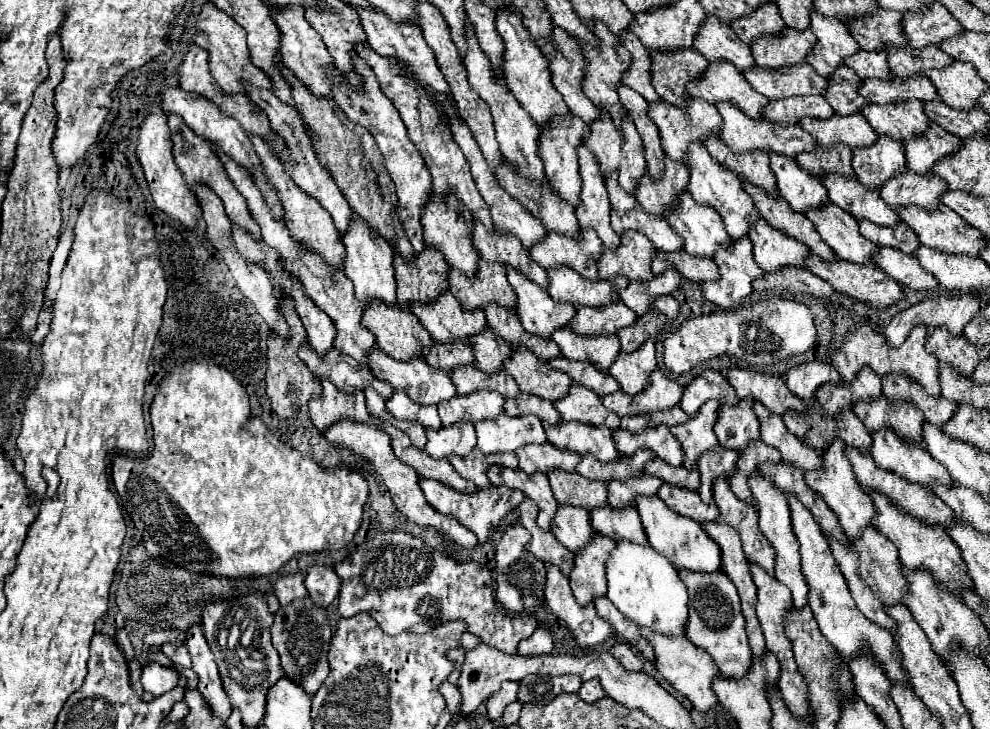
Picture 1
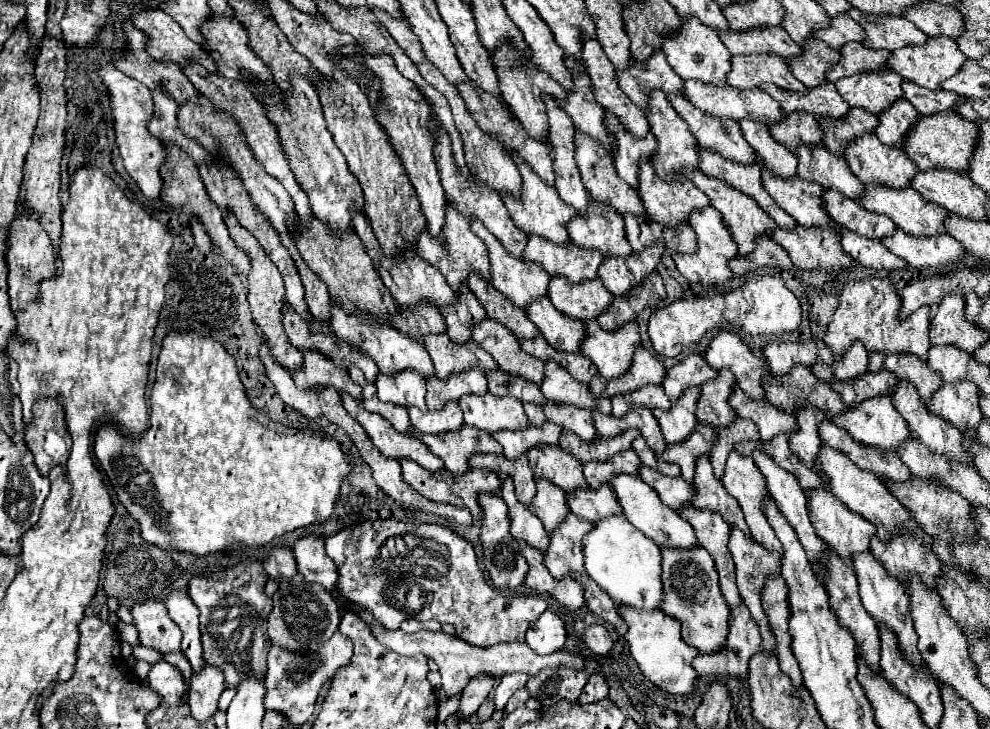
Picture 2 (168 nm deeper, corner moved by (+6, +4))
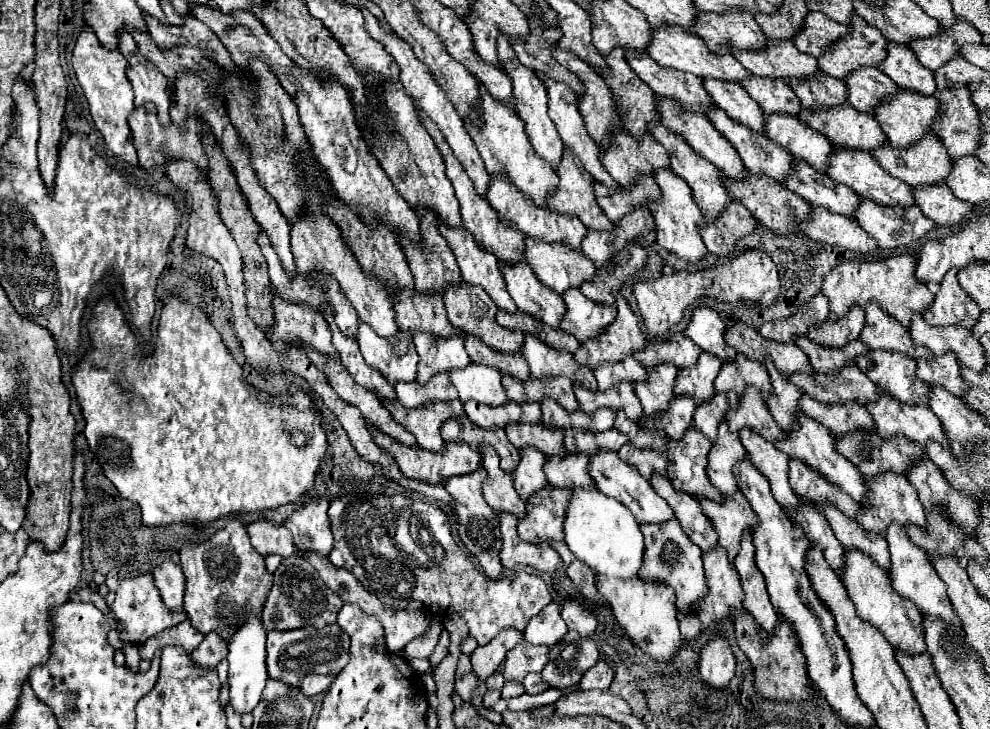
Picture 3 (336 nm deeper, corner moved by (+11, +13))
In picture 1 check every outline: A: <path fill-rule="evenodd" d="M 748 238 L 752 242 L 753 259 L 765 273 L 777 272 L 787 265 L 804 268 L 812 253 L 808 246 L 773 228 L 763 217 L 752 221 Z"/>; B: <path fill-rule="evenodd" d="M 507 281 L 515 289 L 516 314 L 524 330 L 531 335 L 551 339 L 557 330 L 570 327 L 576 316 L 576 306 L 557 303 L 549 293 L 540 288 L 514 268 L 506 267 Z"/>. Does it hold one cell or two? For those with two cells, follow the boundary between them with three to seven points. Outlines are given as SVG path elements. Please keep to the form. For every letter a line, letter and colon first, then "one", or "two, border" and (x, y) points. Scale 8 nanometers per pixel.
A: one
B: one

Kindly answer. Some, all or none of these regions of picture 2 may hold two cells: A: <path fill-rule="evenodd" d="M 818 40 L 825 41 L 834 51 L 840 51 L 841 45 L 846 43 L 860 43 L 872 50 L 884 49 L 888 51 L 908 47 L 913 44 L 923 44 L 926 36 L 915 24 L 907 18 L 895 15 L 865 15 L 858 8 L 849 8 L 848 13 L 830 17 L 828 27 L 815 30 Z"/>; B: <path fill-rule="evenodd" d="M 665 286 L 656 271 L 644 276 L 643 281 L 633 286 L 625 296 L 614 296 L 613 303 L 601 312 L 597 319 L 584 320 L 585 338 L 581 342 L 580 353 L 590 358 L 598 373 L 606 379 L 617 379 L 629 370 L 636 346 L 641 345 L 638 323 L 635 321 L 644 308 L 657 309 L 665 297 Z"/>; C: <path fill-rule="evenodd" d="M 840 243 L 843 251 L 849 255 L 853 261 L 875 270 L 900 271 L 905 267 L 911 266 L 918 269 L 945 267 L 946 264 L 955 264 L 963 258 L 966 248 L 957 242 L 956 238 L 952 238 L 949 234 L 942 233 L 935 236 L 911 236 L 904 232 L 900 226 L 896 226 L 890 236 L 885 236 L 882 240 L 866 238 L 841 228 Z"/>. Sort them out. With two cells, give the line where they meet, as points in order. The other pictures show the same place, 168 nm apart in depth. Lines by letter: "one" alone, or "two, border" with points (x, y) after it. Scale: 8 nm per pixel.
A: two, border (848, 13), (860, 25), (863, 31), (861, 42)
B: two, border (597, 319), (596, 321), (608, 331), (625, 322), (634, 321)
C: two, border (879, 241), (894, 254), (908, 265)

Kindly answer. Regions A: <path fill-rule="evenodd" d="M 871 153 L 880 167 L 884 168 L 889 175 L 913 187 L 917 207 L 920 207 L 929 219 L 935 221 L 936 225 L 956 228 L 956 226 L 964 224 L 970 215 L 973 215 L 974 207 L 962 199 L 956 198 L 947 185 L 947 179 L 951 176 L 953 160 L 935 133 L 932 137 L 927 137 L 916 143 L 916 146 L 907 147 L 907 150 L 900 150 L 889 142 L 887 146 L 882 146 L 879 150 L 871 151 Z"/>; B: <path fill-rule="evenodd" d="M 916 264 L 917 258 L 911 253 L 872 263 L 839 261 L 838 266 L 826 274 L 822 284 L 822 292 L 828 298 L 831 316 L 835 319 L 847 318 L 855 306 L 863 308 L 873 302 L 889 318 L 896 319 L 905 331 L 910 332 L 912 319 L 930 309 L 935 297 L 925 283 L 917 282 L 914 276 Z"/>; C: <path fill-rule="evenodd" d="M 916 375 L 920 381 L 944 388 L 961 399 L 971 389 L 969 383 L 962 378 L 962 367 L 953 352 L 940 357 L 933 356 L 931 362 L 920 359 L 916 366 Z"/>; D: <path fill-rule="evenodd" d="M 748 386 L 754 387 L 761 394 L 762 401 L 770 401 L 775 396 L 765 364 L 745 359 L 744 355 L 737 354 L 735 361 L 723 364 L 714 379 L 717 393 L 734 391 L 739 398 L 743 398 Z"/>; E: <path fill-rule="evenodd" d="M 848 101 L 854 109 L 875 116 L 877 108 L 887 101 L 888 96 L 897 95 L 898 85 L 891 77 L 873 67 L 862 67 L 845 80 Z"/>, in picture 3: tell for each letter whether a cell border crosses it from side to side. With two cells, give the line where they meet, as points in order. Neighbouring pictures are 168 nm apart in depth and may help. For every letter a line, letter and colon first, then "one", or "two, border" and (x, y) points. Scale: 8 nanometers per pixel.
A: two, border (946, 184), (940, 183), (938, 185), (925, 185), (913, 188)
B: one
C: one
D: one
E: one

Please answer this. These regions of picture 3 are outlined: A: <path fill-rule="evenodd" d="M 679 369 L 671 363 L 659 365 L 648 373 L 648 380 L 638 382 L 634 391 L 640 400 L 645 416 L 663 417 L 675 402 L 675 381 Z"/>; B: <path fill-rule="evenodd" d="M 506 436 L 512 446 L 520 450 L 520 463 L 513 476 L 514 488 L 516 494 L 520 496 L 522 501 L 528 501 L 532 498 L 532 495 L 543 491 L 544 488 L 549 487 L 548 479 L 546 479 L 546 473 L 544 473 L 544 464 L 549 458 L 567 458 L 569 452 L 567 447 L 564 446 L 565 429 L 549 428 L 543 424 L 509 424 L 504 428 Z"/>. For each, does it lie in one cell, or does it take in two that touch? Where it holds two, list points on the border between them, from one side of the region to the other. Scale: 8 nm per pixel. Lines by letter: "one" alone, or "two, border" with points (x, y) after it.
A: one
B: two, border (519, 449), (535, 447), (549, 457)

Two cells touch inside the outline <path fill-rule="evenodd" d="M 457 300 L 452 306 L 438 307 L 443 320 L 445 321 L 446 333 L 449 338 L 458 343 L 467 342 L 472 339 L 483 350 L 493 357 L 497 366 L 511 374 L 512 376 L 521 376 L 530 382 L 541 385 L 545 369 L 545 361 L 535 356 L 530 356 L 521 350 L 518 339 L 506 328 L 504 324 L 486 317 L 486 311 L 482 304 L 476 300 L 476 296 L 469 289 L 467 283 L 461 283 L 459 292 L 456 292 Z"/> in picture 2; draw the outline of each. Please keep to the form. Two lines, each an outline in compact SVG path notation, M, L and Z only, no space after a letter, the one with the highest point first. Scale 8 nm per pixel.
M461 283L459 292L456 294L456 303L453 303L452 306L438 307L438 310L445 321L449 338L463 343L471 339L472 326L485 320L486 311L476 300L476 296L473 295L467 283Z
M485 317L483 322L472 326L471 339L493 357L493 360L495 360L497 366L501 370L512 376L521 376L521 378L525 378L530 382L541 385L545 361L523 352L518 344L517 337L513 335L513 332L510 332L509 328L506 328L504 324L501 324L501 322Z

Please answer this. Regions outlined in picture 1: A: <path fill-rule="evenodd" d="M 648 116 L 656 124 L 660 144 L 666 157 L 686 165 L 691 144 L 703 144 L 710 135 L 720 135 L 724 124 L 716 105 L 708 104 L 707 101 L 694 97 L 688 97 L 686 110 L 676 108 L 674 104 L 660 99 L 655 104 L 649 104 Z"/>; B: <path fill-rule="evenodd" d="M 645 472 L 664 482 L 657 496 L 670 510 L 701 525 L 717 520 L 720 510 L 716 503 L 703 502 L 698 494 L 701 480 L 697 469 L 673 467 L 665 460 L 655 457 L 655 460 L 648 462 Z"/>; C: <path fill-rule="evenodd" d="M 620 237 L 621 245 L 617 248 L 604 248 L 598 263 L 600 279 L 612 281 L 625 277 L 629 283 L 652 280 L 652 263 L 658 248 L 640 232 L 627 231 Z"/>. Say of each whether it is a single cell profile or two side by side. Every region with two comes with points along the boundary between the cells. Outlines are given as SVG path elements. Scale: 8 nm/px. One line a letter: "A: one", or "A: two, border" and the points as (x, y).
A: one
B: two, border (664, 483), (668, 482), (672, 485), (691, 489), (697, 493)
C: one

